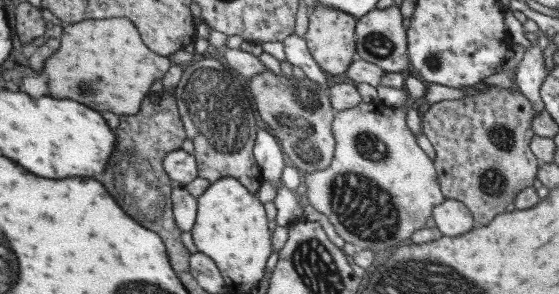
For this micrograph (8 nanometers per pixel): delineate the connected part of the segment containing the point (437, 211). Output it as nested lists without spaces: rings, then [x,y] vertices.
[[[451,198],[444,199],[441,204],[434,206],[431,218],[435,221],[436,229],[442,236],[459,236],[465,234],[475,225],[471,213],[466,206]]]

